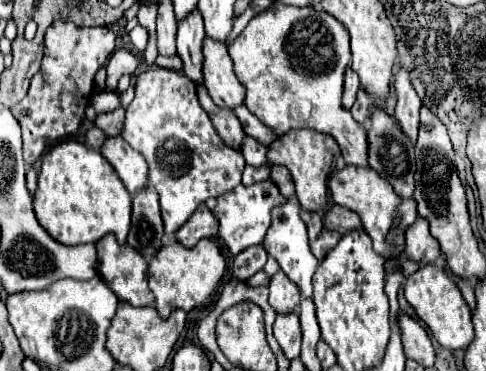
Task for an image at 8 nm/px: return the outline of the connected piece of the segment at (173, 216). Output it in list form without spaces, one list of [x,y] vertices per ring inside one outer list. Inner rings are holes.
[[[150,67],[138,75],[136,81],[136,97],[126,107],[126,123],[122,137],[144,155],[148,163],[148,181],[160,195],[160,209],[164,219],[164,233],[176,233],[184,221],[196,211],[200,203],[204,203],[210,197],[220,197],[226,191],[232,191],[240,185],[242,171],[246,167],[244,157],[240,151],[232,151],[224,141],[216,135],[216,129],[212,127],[212,121],[208,119],[208,113],[198,103],[196,85],[186,77],[180,75],[174,69],[160,69]]]

